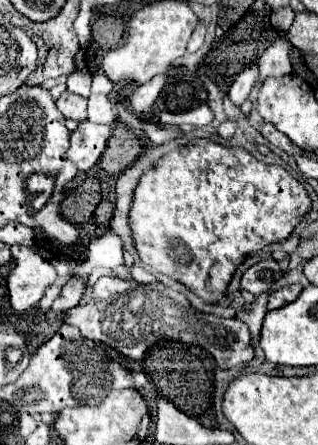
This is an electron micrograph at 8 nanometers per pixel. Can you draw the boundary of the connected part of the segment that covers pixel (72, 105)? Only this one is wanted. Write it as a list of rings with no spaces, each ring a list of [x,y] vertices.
[[[65,91],[59,99],[57,99],[57,107],[59,111],[69,117],[69,119],[77,119],[77,121],[83,121],[87,119],[87,99],[85,97],[79,97],[75,93],[69,93]]]

